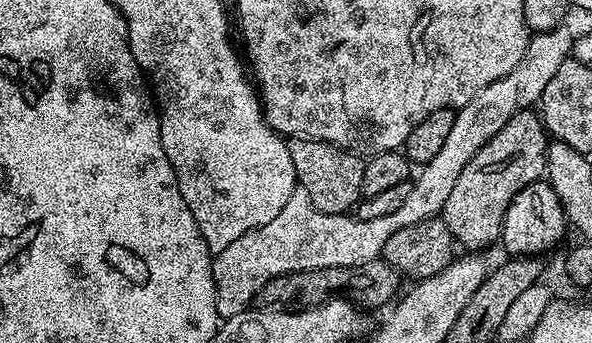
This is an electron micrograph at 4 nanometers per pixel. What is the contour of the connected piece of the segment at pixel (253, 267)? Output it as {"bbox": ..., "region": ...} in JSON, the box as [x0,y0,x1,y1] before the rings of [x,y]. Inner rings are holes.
{"bbox":[213,27,575,319],"region":[[[569,27],[533,33],[529,45],[525,49],[523,59],[503,75],[503,79],[495,79],[483,91],[475,95],[461,109],[455,112],[455,123],[443,142],[443,147],[435,159],[420,166],[421,173],[412,182],[413,190],[407,199],[401,202],[391,215],[377,219],[361,219],[349,213],[328,213],[319,211],[315,203],[311,203],[309,192],[298,187],[287,199],[283,211],[271,219],[271,223],[263,223],[263,227],[247,231],[247,235],[239,235],[231,247],[223,247],[221,253],[213,257],[213,278],[215,279],[215,307],[218,318],[224,319],[239,315],[256,302],[257,293],[271,279],[279,275],[287,275],[304,269],[322,269],[323,267],[343,267],[352,270],[353,265],[364,267],[368,261],[378,260],[385,252],[387,239],[395,235],[403,227],[411,227],[411,223],[419,223],[428,217],[436,217],[447,203],[451,190],[463,172],[463,167],[471,163],[471,159],[490,139],[511,119],[513,113],[524,109],[533,109],[540,102],[543,91],[547,91],[547,83],[559,71],[562,63],[570,60],[573,52],[575,33]]]}

